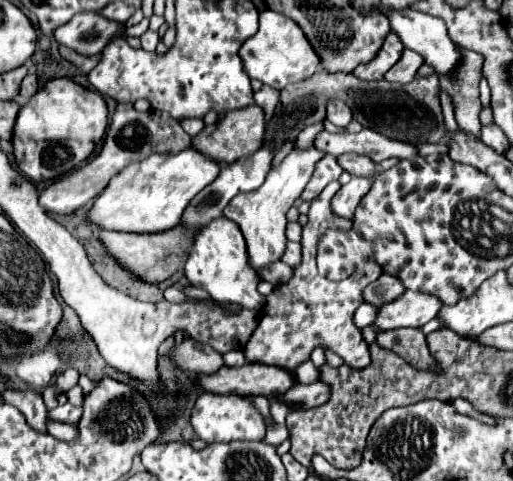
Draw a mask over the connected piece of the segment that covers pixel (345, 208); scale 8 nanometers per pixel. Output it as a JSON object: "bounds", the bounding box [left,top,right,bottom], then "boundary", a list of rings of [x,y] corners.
{"bounds":[332,177,372,219],"boundary":[[[352,177],[348,185],[342,185],[332,199],[334,215],[354,219],[354,209],[360,203],[360,199],[366,195],[370,185],[372,185],[372,179],[358,179],[358,177]]]}

